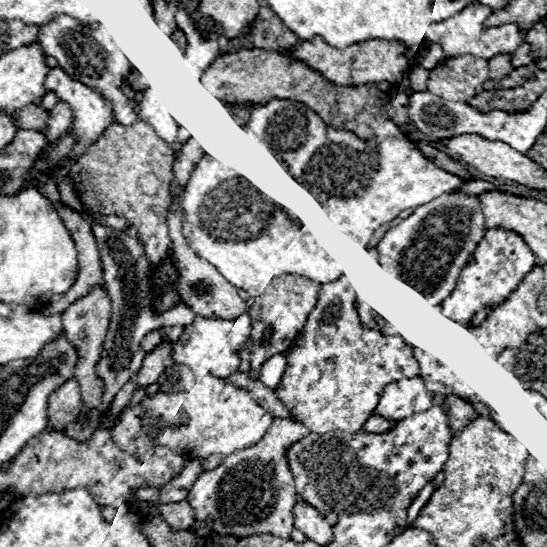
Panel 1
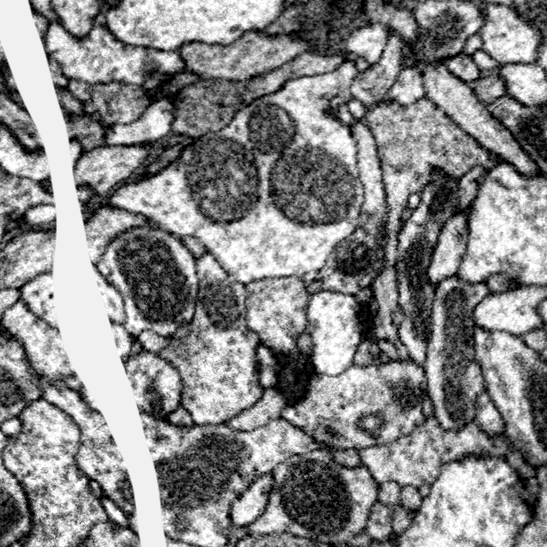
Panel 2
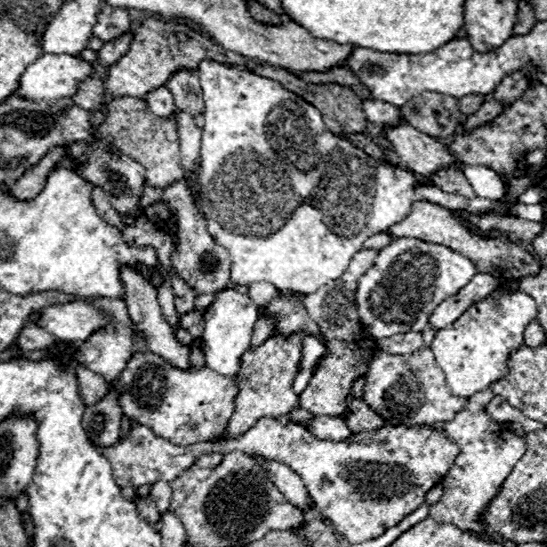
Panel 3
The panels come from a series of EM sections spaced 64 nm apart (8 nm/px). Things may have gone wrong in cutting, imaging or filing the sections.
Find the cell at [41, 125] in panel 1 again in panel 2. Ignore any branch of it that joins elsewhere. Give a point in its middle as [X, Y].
[488, 88]

